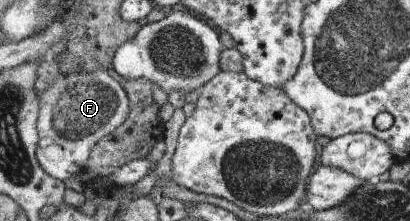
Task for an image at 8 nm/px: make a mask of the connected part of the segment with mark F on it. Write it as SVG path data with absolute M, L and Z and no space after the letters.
M75 69L68 75L59 75L51 87L40 94L40 113L38 117L38 160L45 172L54 179L64 181L75 175L86 172L85 165L92 160L92 152L96 152L96 144L104 144L105 138L112 139L112 134L128 117L129 99L122 84L103 69L95 69L93 72L79 73Z

